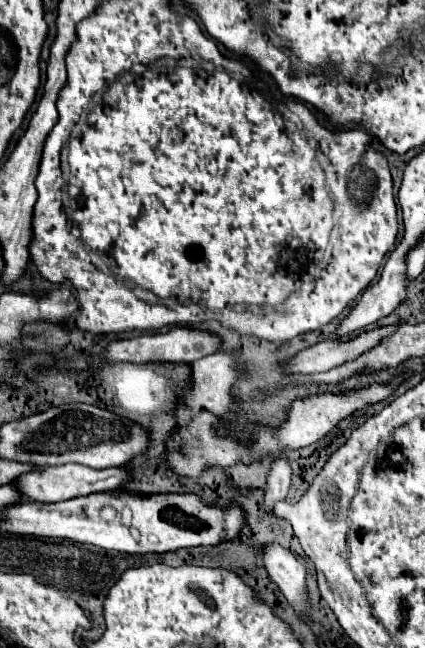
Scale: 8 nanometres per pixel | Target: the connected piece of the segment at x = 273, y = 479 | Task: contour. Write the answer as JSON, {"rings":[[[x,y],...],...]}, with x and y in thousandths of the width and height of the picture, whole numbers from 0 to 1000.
{"rings":[[[668,707],[640,710],[631,744],[626,744],[626,765],[621,765],[621,787],[626,793],[645,793],[645,778],[668,772],[682,756],[682,719]]]}

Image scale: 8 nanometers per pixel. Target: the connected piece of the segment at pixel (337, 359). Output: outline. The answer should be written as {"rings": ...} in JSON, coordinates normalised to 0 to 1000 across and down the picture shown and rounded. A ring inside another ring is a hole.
{"rings":[[[918,500],[918,503],[894,503],[885,509],[852,512],[847,519],[819,525],[819,528],[795,528],[795,525],[762,525],[734,537],[711,540],[696,546],[687,556],[678,556],[673,574],[687,577],[739,577],[739,574],[767,574],[781,571],[786,565],[805,565],[805,559],[847,552],[861,540],[875,540],[899,528],[899,522],[913,522],[936,509],[941,500]]]}

